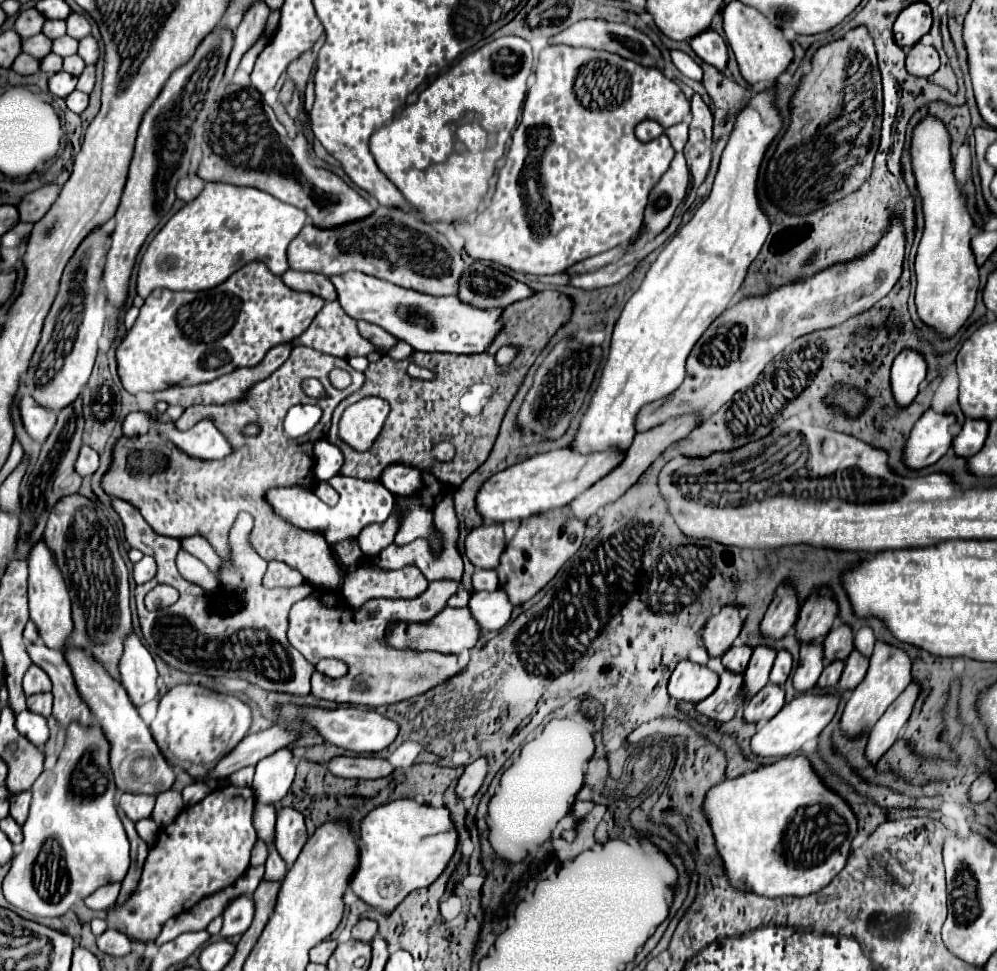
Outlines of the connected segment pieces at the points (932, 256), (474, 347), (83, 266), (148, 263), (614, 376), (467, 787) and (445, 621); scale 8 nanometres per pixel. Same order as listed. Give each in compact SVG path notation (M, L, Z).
M926 115L920 119L920 123L912 131L912 141L910 141L910 159L912 159L912 173L916 179L916 191L922 201L922 213L924 213L924 231L922 239L918 245L916 253L916 307L918 315L924 323L936 327L936 331L944 335L954 335L968 315L974 309L976 303L976 293L978 293L978 265L974 263L974 251L972 251L972 229L976 227L970 211L968 211L968 199L954 175L954 165L952 165L952 153L950 153L950 131L944 125L942 119L934 115Z
M350 271L340 277L330 277L338 291L342 309L354 317L380 325L396 339L410 343L416 351L446 351L446 353L480 353L484 351L500 331L502 309L482 311L462 303L454 295L432 297L414 289L398 287L394 283Z
M104 227L94 229L90 237L78 245L74 257L66 263L60 279L58 295L46 315L42 339L34 351L30 367L24 375L26 391L44 407L60 411L70 405L88 383L98 353L98 341L106 323L106 295L102 291L102 271L108 253L110 233Z
M206 183L196 201L186 203L172 219L158 231L148 245L138 269L138 295L148 297L156 287L172 291L206 291L224 283L236 269L250 261L264 261L268 269L282 275L290 269L286 249L290 241L306 225L306 213L298 207L284 205L266 191L254 187L236 187L230 183Z
M766 89L750 99L750 103L742 109L730 141L722 153L712 193L694 213L694 217L686 225L682 225L670 239L670 243L662 249L658 259L648 269L640 289L628 299L626 307L622 309L622 315L612 331L612 341L598 387L592 393L590 405L580 419L574 439L568 443L568 449L574 449L578 453L610 453L612 449L616 449L618 453L624 453L636 435L638 411L656 399L668 397L682 385L686 377L686 357L690 355L692 347L712 325L712 321L728 309L732 297L740 289L748 265L762 249L770 231L770 221L758 207L756 177L766 147L782 127L782 119L772 103L774 95L770 89Z
M480 757L464 769L464 773L456 785L456 797L458 799L472 799L476 795L476 791L480 789L484 777L486 777L486 759Z
M446 607L438 617L432 617L432 621L426 621L426 625L410 625L406 621L394 621L386 631L384 631L384 643L390 649L396 651L436 651L436 653L460 653L462 649L472 649L478 641L478 625L472 619L470 611L464 609L452 609Z

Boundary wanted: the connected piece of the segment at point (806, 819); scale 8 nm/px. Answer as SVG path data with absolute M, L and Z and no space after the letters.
M804 755L784 757L770 765L762 765L752 773L724 779L706 793L702 815L712 829L716 851L724 863L730 885L734 889L754 891L756 895L770 899L788 895L804 897L826 887L844 867L850 853L850 843L858 829L850 807L822 785Z

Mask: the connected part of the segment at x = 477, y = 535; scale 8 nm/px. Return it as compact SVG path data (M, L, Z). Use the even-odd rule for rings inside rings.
M484 523L474 527L464 539L464 553L474 567L496 569L502 549L506 547L504 529L500 523Z

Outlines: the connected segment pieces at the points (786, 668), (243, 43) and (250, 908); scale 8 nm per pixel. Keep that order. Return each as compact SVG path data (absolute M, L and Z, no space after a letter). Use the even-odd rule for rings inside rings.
M780 651L776 655L776 661L774 661L774 667L770 671L770 683L774 685L784 685L788 673L792 669L792 655L788 651Z
M256 3L244 17L244 21L238 27L238 33L234 37L234 47L226 65L226 73L224 73L224 83L228 83L228 79L236 73L244 53L258 41L258 37L264 33L266 21L268 21L270 9L266 7L266 3Z
M240 895L234 899L226 911L224 911L224 925L222 925L222 937L232 937L232 935L242 935L254 917L254 901L248 895Z

